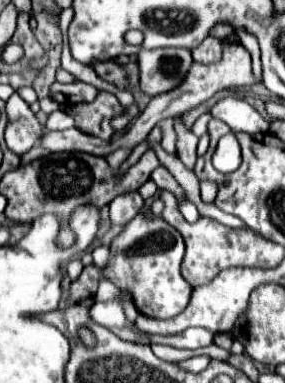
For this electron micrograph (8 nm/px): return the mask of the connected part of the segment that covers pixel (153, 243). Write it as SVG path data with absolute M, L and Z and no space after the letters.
M142 213L136 215L124 231L112 241L110 263L106 269L98 269L96 265L84 267L78 279L70 283L70 299L72 303L80 303L84 299L92 299L98 287L100 275L108 275L120 289L128 289L134 297L140 313L154 319L170 319L182 313L190 301L192 287L180 275L180 263L184 257L184 241L182 235L170 227L162 217L146 219Z

